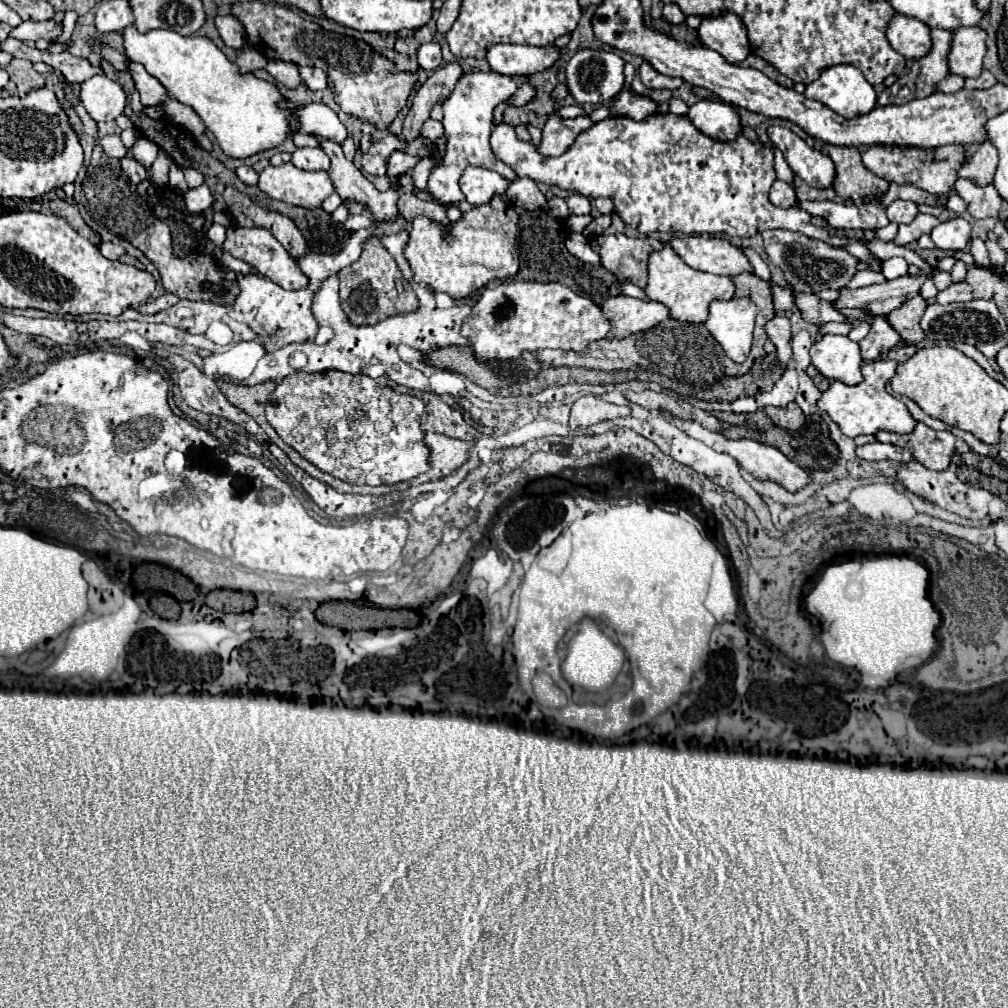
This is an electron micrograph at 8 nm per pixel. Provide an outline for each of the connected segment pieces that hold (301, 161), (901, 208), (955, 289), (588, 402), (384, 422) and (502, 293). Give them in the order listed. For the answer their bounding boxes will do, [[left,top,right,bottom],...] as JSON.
[[292,148,330,170],[886,200,916,224],[936,282,970,304],[570,396,630,428],[266,370,428,486],[462,280,610,360]]

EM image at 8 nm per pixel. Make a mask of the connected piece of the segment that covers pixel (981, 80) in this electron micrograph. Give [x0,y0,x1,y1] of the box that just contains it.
[964,70,996,88]

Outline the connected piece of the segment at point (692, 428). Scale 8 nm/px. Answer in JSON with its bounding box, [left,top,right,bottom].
[660,410,810,492]

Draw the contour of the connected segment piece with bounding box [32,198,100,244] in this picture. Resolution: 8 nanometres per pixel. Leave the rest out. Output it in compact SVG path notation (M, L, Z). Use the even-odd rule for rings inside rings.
M54 198L54 200L48 200L48 202L32 202L32 210L52 212L52 214L60 216L60 218L64 218L80 236L88 238L92 244L100 244L100 236L82 220L76 204L72 204L72 202L68 202L68 200Z

